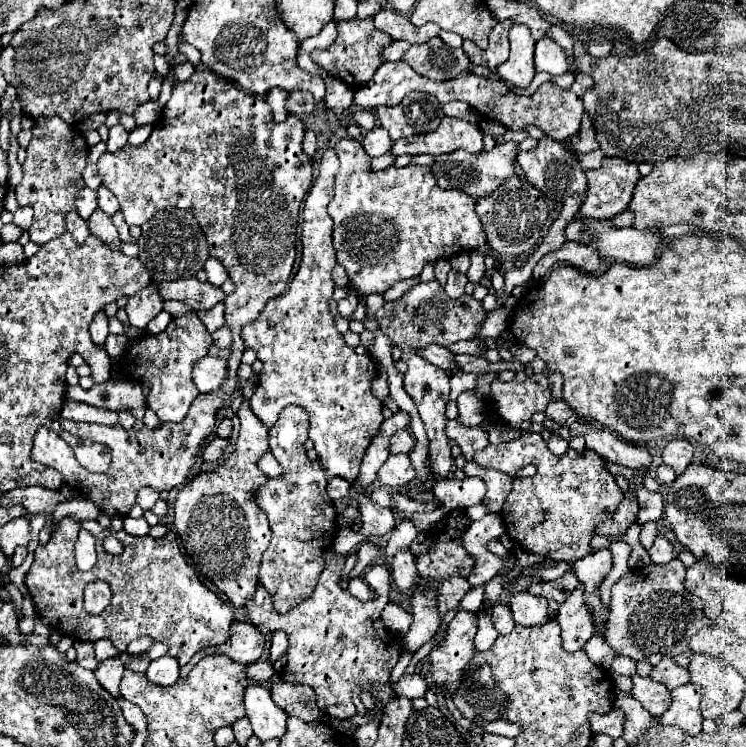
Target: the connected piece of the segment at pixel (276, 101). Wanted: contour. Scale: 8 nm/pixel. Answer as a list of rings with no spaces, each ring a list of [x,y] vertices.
[[[274,88],[268,92],[268,104],[272,106],[274,122],[284,122],[286,120],[286,108],[284,108],[284,90]]]

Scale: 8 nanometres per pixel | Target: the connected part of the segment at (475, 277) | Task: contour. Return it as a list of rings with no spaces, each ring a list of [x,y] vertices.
[[[472,252],[470,254],[470,270],[468,270],[466,276],[474,284],[484,276],[484,256],[482,256],[482,252]]]

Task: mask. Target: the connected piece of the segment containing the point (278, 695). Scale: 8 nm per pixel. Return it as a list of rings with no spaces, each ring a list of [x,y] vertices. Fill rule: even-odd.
[[[278,680],[270,692],[276,706],[280,706],[288,716],[296,716],[306,722],[320,720],[322,710],[316,706],[316,694],[308,688],[308,684],[288,684]]]

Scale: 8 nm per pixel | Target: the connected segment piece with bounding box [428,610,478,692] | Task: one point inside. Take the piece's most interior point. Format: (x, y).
(448, 660)

